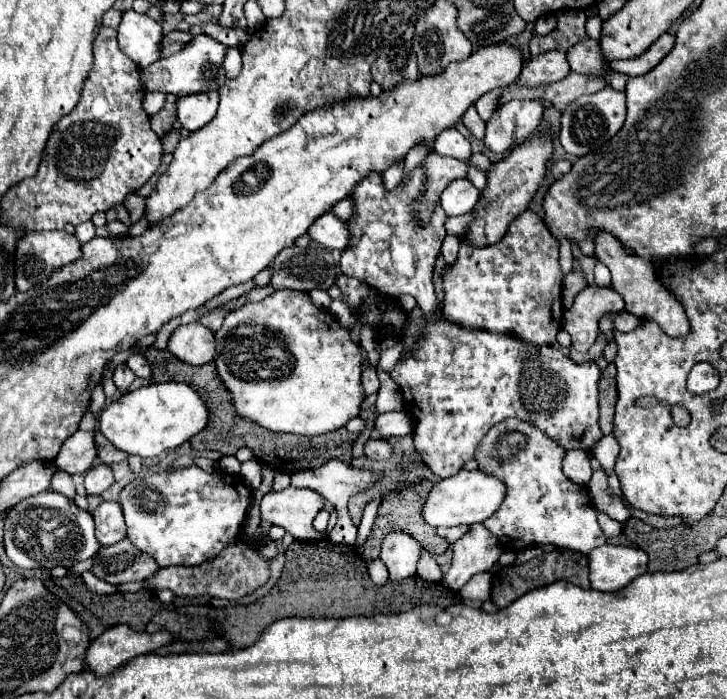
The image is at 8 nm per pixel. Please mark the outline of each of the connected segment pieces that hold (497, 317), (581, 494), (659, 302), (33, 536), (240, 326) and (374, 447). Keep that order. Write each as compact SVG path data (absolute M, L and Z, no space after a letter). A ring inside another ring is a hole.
M535 215L535 221L521 221L517 225L511 225L511 229L495 245L475 247L463 241L455 263L447 265L441 277L445 291L443 313L451 323L459 327L473 327L491 333L513 335L537 347L555 345L563 319L563 299L561 299L563 271L559 265L559 241L553 239L551 231L547 229L547 225L539 215Z
M516 418L501 421L501 425L493 427L484 436L483 443L479 443L473 457L479 465L479 471L485 471L487 475L493 475L495 479L503 481L507 489L503 505L499 505L499 509L487 521L483 521L483 525L499 539L499 545L503 549L517 551L521 547L531 545L557 545L571 551L589 553L591 549L607 541L597 523L597 511L591 507L589 489L575 485L561 469L565 453L567 451L559 447L557 441L551 441L547 433L535 429L535 425L531 423L521 423ZM505 431L521 431L527 435L529 441L527 449L501 463L493 459L492 455L493 451L496 451L499 435Z
M595 231L593 233L593 241L595 241L595 257L599 261L603 261L611 275L613 275L613 281L611 281L611 287L623 295L625 299L625 311L627 313L633 313L637 317L645 317L645 319L653 319L659 323L659 327L673 338L683 338L689 331L691 331L691 325L689 325L689 319L683 311L683 307L679 305L679 301L659 283L659 279L655 277L655 271L653 271L653 265L651 261L639 257L639 255L631 255L623 249L623 245L607 231Z
M43 491L35 497L27 497L7 511L3 523L3 545L7 557L19 569L53 569L57 565L69 569L73 563L91 559L101 547L95 539L93 517L55 491Z
M275 291L259 303L249 303L229 313L215 333L213 363L231 395L231 405L235 405L239 417L279 433L321 435L357 417L363 399L361 361L361 347L351 341L349 331L329 311L315 307L305 291Z
M369 439L363 451L369 459L375 461L389 461L393 457L393 445L387 439Z

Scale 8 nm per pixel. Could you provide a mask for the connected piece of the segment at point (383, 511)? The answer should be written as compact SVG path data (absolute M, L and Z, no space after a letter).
M417 481L417 483L409 485L409 487L395 489L395 491L387 493L387 495L383 497L383 501L381 501L379 511L377 511L375 527L373 527L373 535L371 535L371 539L373 539L373 541L381 541L385 533L389 533L391 529L395 529L395 531L403 531L403 533L411 535L411 537L413 537L423 549L427 549L431 555L445 553L447 547L449 547L449 543L443 541L443 539L435 533L435 529L429 527L429 525L423 521L423 517L421 517L421 505L423 505L427 493L431 491L431 487L433 487L431 481Z

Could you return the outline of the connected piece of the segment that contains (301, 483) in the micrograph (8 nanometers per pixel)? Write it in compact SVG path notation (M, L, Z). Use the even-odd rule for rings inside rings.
M333 459L315 471L313 469L295 471L291 475L291 487L315 489L327 501L331 501L333 507L341 515L347 515L349 497L355 491L369 487L375 479L377 479L377 475L373 475L371 471L359 471L359 469L353 469L353 467Z

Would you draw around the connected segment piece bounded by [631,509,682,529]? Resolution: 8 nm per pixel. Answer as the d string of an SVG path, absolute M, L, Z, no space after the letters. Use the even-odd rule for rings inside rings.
M631 509L631 515L657 529L668 529L677 526L682 522L681 518L678 516L663 517L660 515L653 515L642 511L637 511L637 509Z

